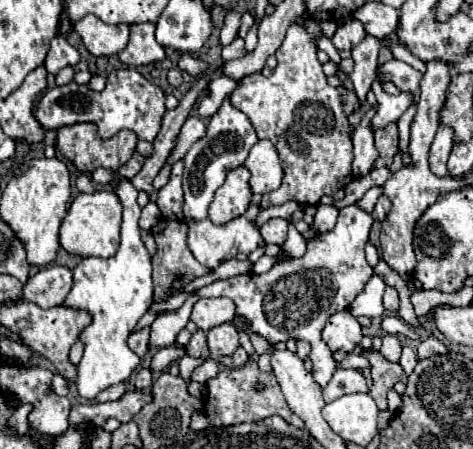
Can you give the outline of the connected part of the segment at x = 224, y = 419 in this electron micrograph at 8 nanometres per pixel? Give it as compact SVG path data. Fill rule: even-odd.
M247 362L241 368L223 368L219 372L217 378L207 382L207 398L205 398L205 416L209 420L209 426L213 428L221 428L221 426L233 426L233 424L243 424L243 422L259 422L263 418L269 416L281 416L283 420L287 420L291 426L303 428L301 418L291 412L291 408L287 406L283 392L277 384L275 374L265 374L257 368L257 362ZM261 382L265 388L263 390L255 390L255 384Z

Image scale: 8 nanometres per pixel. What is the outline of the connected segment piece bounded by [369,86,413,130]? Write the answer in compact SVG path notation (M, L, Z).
M373 86L375 98L377 98L377 112L369 122L371 130L379 130L385 128L391 122L397 122L401 118L401 114L411 106L413 96L407 92L401 92L397 96L383 92L381 86Z

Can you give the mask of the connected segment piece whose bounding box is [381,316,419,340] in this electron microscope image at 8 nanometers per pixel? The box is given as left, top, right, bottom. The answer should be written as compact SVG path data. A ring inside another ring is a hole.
M384 316L381 325L387 334L403 334L412 340L419 339L418 334L412 331L409 325L395 316Z

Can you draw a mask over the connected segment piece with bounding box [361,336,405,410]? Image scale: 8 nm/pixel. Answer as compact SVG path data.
M363 336L361 340L361 348L363 348L363 356L369 360L371 364L371 398L377 402L379 410L387 410L387 392L401 380L405 380L405 372L401 368L401 364L397 362L389 362L379 350L375 350L371 346L371 338Z

